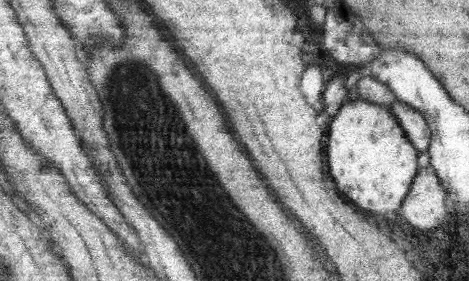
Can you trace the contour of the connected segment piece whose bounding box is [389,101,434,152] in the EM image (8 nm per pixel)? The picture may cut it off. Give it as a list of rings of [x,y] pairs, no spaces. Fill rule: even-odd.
[[[401,101],[392,102],[389,107],[415,148],[421,152],[428,150],[434,134],[423,113]]]

